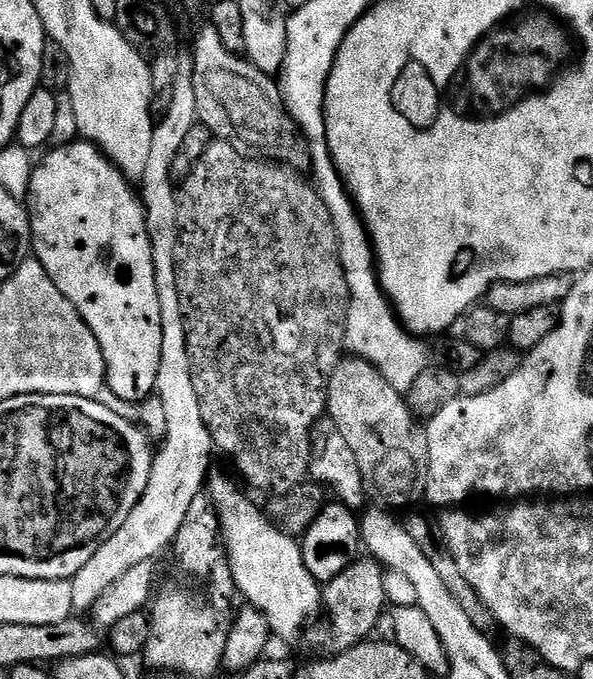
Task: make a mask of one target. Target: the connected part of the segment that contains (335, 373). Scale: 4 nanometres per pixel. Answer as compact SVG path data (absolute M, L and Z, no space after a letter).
M344 358L335 370L332 371L332 376L328 380L328 407L327 415L334 422L334 426L338 430L338 434L342 434L342 438L346 438L346 443L350 445L350 450L354 454L354 462L358 466L358 470L362 470L362 478L367 495L370 497L373 505L379 506L385 510L397 510L396 508L408 508L404 510L412 510L417 507L419 500L425 499L428 491L428 434L423 427L420 428L417 417L414 415L411 408L408 406L408 401L398 390L394 390L394 386L390 386L390 382L386 382L386 378L382 378L382 374L371 368L370 365L357 362L352 358Z

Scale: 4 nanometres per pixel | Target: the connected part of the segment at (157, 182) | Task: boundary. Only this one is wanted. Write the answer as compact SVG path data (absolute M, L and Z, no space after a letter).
M184 70L174 82L170 106L155 121L150 138L150 154L146 161L146 174L138 181L138 195L144 206L144 217L148 223L148 237L152 243L152 258L154 260L154 278L158 286L158 302L162 310L162 354L158 366L155 395L162 398L162 410L166 410L166 438L155 449L146 490L140 501L134 506L134 510L130 510L130 518L126 518L126 522L122 522L122 526L118 526L118 534L106 538L106 542L102 542L102 546L98 546L98 554L94 554L94 558L90 558L90 562L86 562L86 566L82 566L82 570L78 570L78 574L73 576L70 581L74 594L72 606L80 614L91 613L94 602L98 602L98 598L102 598L102 594L106 594L109 586L118 578L122 578L122 574L126 574L134 566L138 566L138 562L155 561L159 552L164 552L167 548L169 551L175 545L178 530L182 530L182 522L186 519L186 510L190 510L190 502L194 502L194 498L201 495L210 474L208 459L214 456L214 449L210 434L206 430L206 422L202 422L198 394L194 394L194 382L190 374L190 358L186 346L184 315L180 313L180 299L176 289L174 253L176 250L176 227L178 226L178 202L176 201L178 188L170 178L170 166L174 166L174 157L182 147L182 142L186 138L190 126L197 123L194 82L191 71Z

